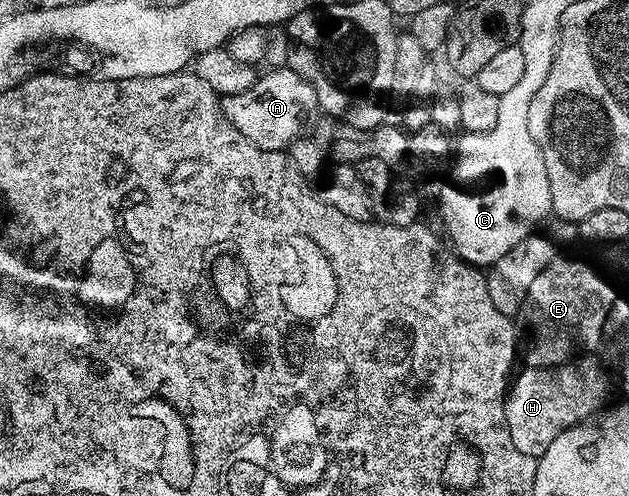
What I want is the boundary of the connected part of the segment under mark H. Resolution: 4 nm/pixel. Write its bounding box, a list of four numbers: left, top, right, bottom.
[504,357,612,457]

